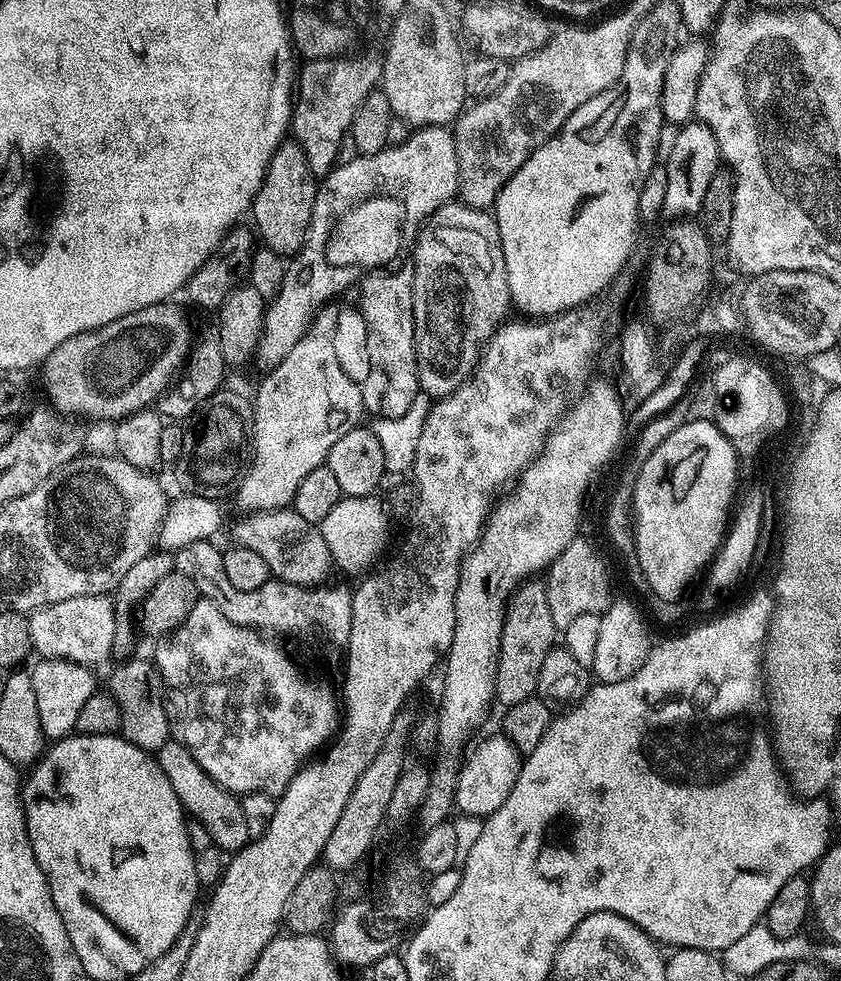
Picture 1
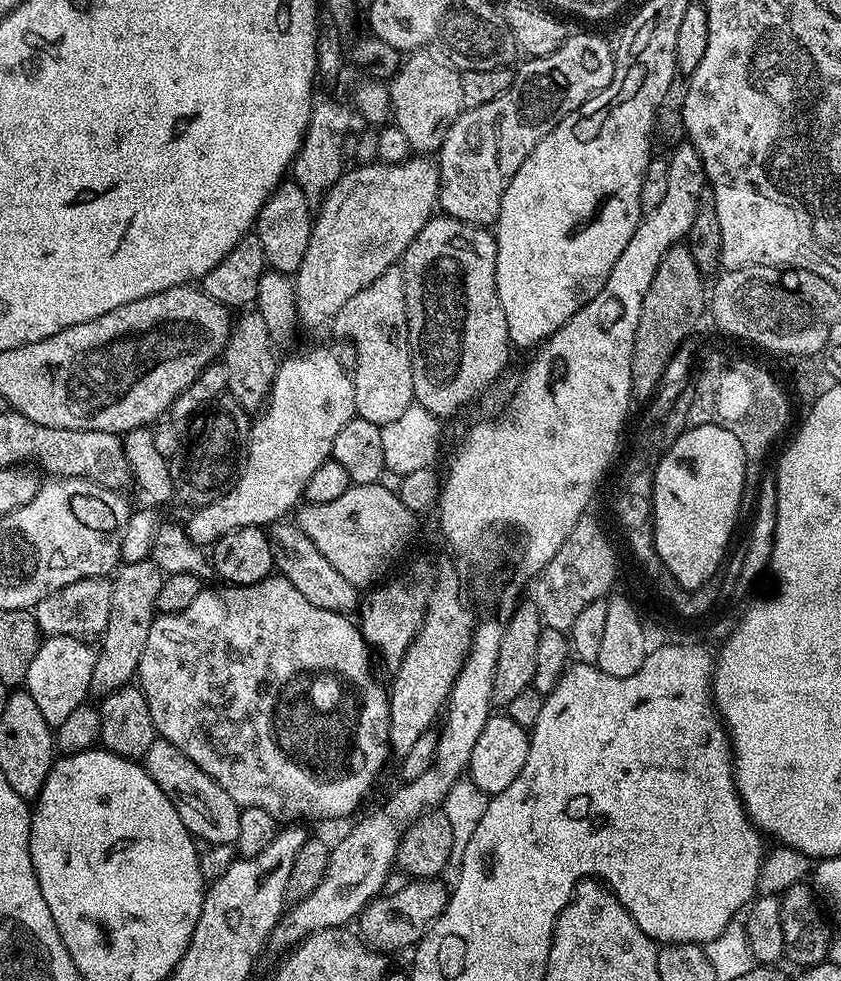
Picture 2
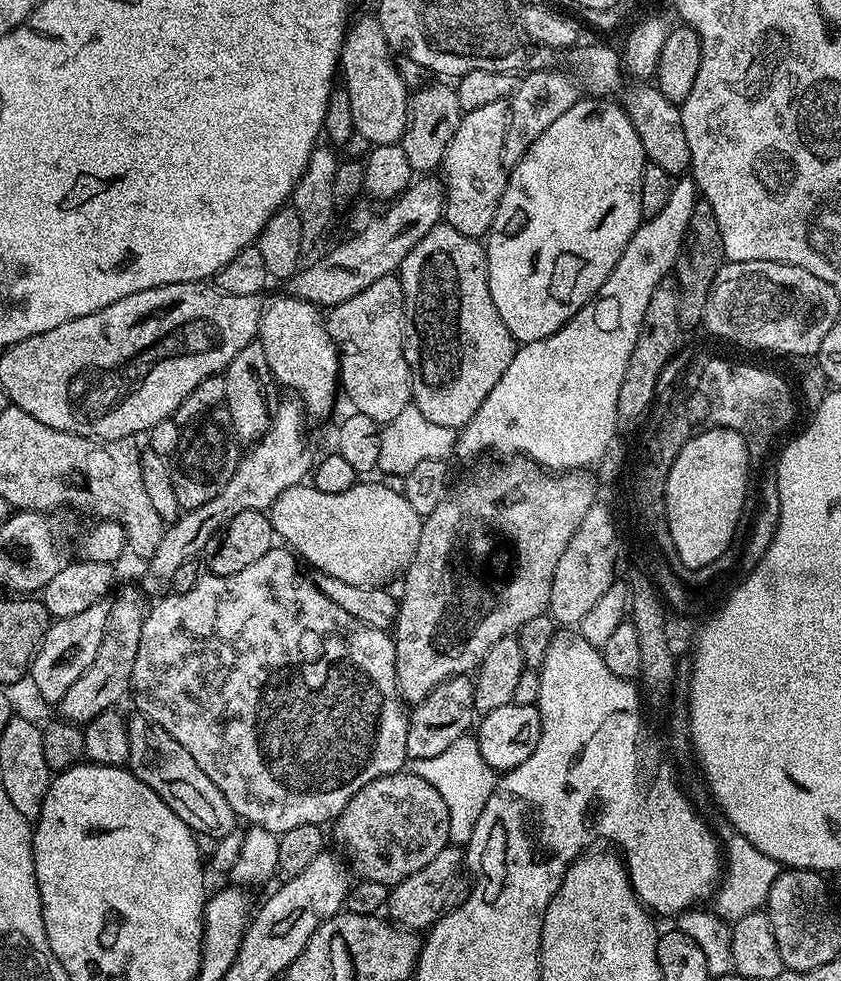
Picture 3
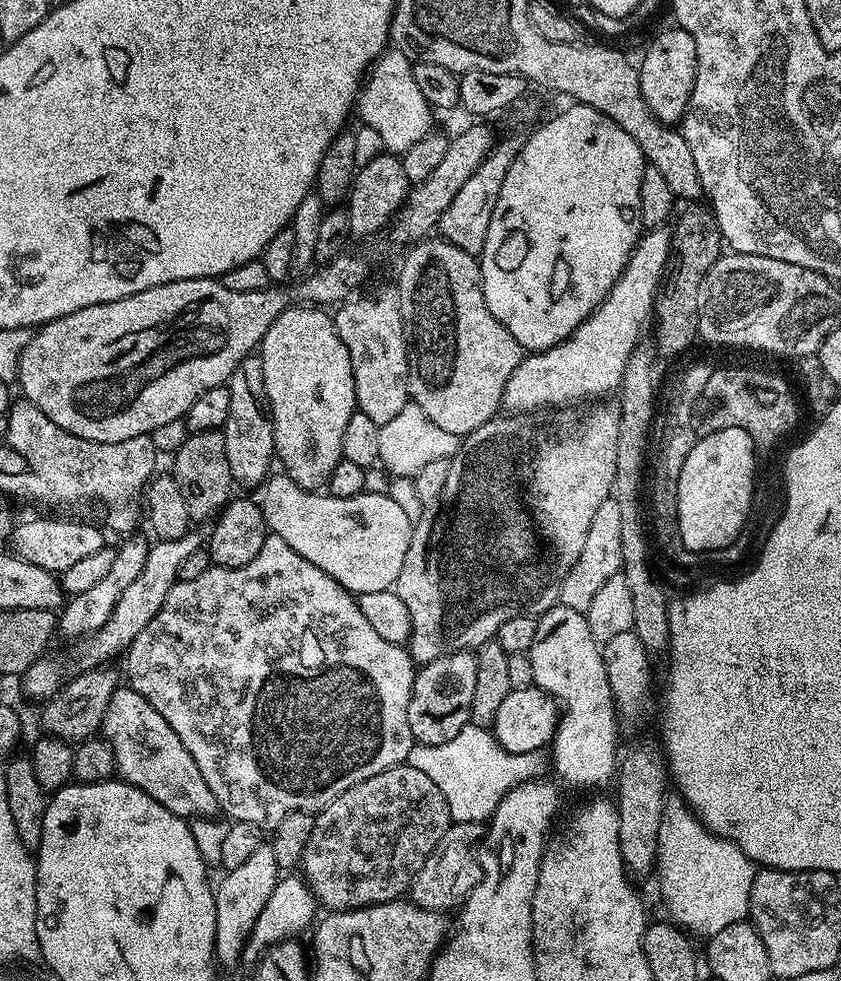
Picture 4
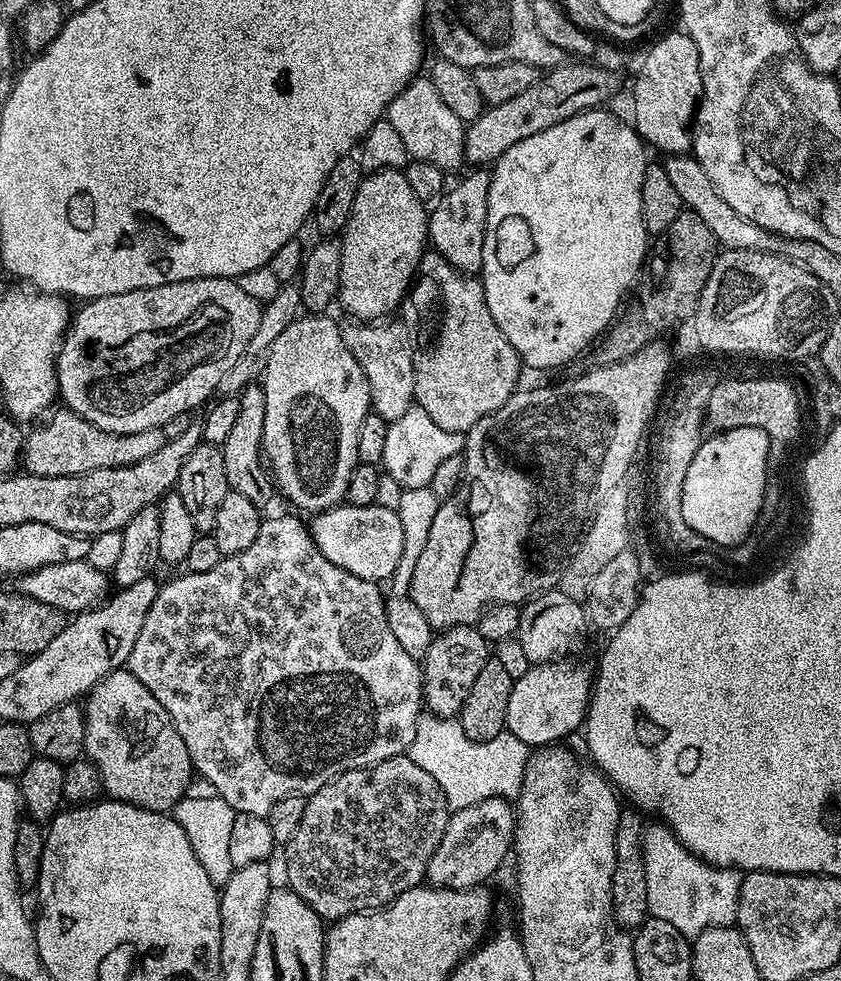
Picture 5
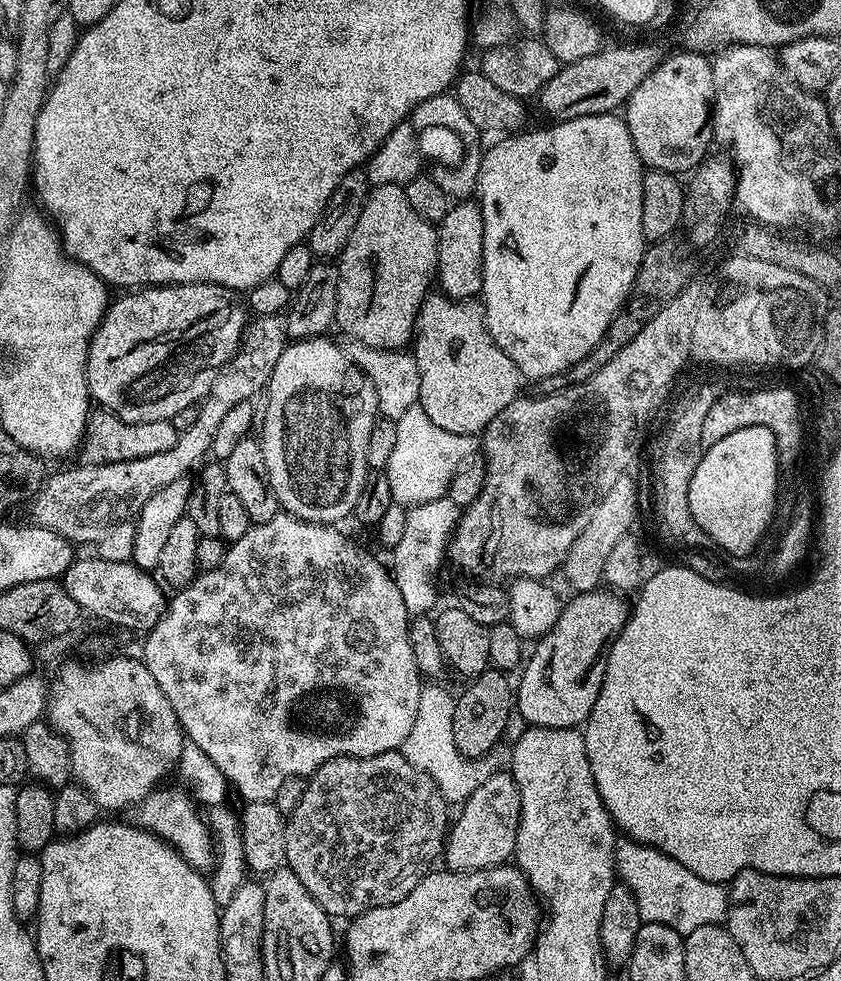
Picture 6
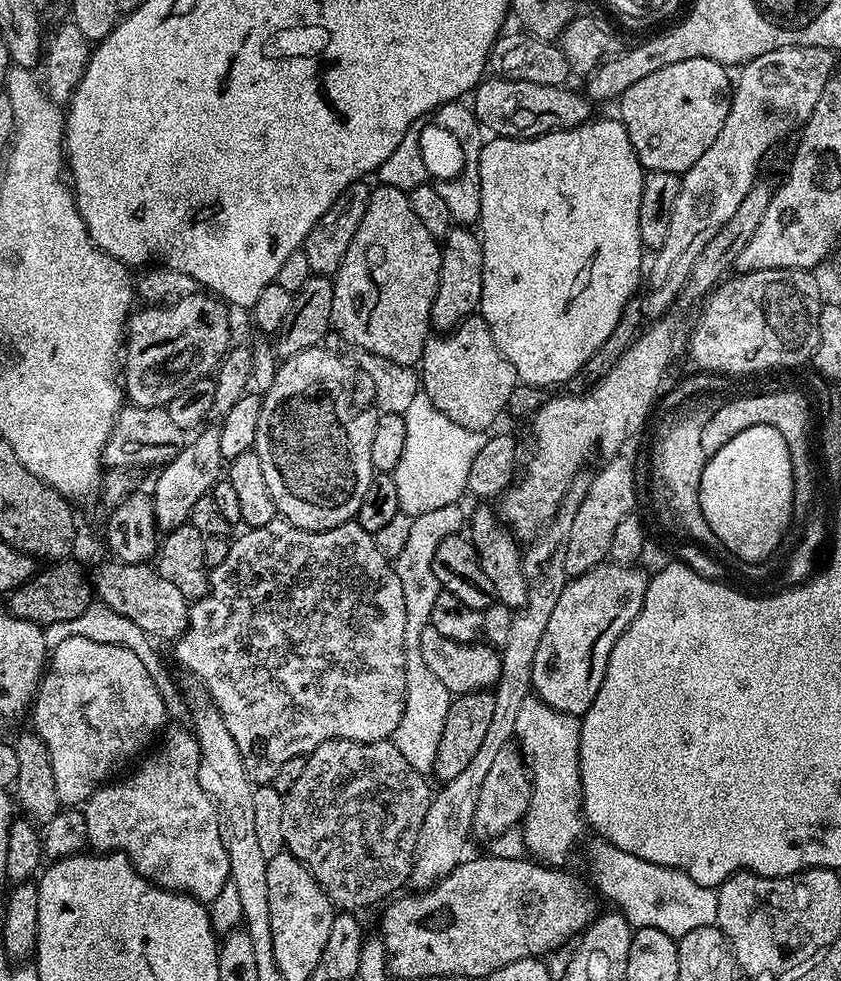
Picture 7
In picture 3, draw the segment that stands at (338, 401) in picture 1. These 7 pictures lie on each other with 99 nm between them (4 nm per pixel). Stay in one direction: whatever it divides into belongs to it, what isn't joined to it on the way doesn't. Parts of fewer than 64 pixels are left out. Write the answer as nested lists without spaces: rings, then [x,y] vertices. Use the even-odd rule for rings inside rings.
[[[284,408],[281,412],[277,411],[268,433],[261,440],[257,440],[255,444],[251,445],[249,452],[252,453],[244,461],[239,461],[236,464],[236,472],[230,478],[230,482],[226,482],[226,486],[222,486],[222,494],[210,498],[210,502],[206,502],[202,506],[187,509],[179,520],[171,521],[165,527],[162,542],[158,542],[158,550],[152,555],[151,560],[147,561],[145,567],[148,568],[144,572],[144,584],[142,583],[145,593],[167,593],[174,578],[174,573],[178,571],[178,566],[182,566],[184,560],[197,559],[203,553],[206,542],[210,542],[210,538],[214,538],[214,534],[228,524],[230,518],[234,518],[234,514],[242,514],[244,510],[264,512],[271,507],[283,491],[289,490],[290,487],[294,487],[296,484],[305,483],[306,477],[314,467],[314,456],[308,453],[308,444],[304,441],[304,424],[300,421],[301,413],[297,412],[292,408]]]

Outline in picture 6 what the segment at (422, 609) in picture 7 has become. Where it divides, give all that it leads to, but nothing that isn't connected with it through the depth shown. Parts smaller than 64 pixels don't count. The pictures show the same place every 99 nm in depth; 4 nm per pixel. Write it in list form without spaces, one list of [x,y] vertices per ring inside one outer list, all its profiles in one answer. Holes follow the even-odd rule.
[[[449,497],[411,505],[406,511],[400,541],[389,553],[388,569],[392,573],[395,585],[398,586],[409,615],[413,617],[427,615],[435,609],[436,586],[434,578],[438,572],[437,567],[443,558],[444,560],[446,558],[461,513],[461,507],[458,507]]]

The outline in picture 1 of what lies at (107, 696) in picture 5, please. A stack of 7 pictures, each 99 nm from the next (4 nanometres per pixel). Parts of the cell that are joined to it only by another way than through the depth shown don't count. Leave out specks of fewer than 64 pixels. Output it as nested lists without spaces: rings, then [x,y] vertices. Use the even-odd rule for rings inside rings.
[[[170,738],[154,755],[158,766],[162,766],[162,774],[170,778],[170,786],[174,786],[174,794],[178,794],[185,813],[206,826],[206,836],[215,847],[223,848],[225,853],[235,854],[249,843],[246,818],[242,815],[239,799],[233,793],[227,792],[221,784],[214,782],[210,774],[206,774],[206,770],[198,766],[186,746]]]

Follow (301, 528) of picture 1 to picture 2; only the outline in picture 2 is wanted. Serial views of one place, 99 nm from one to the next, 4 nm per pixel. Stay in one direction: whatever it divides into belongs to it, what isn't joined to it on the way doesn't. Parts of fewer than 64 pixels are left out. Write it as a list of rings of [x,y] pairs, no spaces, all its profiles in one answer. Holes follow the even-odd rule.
[[[277,522],[267,529],[275,571],[287,578],[290,586],[294,586],[294,590],[298,590],[302,598],[314,602],[314,606],[322,606],[322,610],[331,612],[355,613],[362,599],[361,589],[334,570],[329,559],[318,550],[296,522],[288,523]]]

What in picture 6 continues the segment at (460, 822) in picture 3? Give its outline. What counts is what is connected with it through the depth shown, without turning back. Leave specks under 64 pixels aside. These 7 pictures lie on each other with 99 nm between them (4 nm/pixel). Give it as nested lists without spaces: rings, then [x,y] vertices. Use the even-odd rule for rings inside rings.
[[[428,682],[420,689],[418,698],[418,714],[414,717],[414,726],[410,726],[410,734],[406,734],[406,742],[402,749],[404,757],[410,766],[418,766],[418,770],[425,772],[436,783],[436,789],[442,793],[449,805],[456,806],[468,800],[490,774],[501,771],[499,751],[493,750],[479,760],[471,760],[463,756],[454,746],[454,706],[453,693],[439,688],[436,682]]]

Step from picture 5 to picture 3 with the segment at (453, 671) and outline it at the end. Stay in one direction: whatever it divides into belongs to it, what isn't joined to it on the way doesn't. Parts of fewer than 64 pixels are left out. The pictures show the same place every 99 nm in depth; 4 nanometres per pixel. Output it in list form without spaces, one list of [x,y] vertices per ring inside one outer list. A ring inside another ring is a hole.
[[[471,675],[452,676],[443,680],[434,690],[430,690],[427,698],[411,709],[406,750],[413,761],[436,758],[438,754],[442,754],[442,750],[446,750],[446,746],[451,746],[453,742],[458,742],[458,738],[466,735],[474,724],[475,693]]]

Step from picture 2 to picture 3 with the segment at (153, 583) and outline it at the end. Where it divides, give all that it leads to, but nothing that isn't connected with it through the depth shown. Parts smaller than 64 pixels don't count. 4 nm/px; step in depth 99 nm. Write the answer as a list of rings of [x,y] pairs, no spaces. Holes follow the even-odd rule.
[[[139,587],[124,588],[115,593],[116,600],[111,601],[112,609],[106,622],[106,634],[102,638],[102,646],[98,646],[98,654],[94,654],[94,662],[66,690],[66,694],[58,701],[59,715],[70,724],[86,725],[106,709],[119,705],[124,695],[129,695],[132,686],[132,670],[134,654],[138,650],[138,638],[142,638],[142,626],[146,615],[145,593]]]

